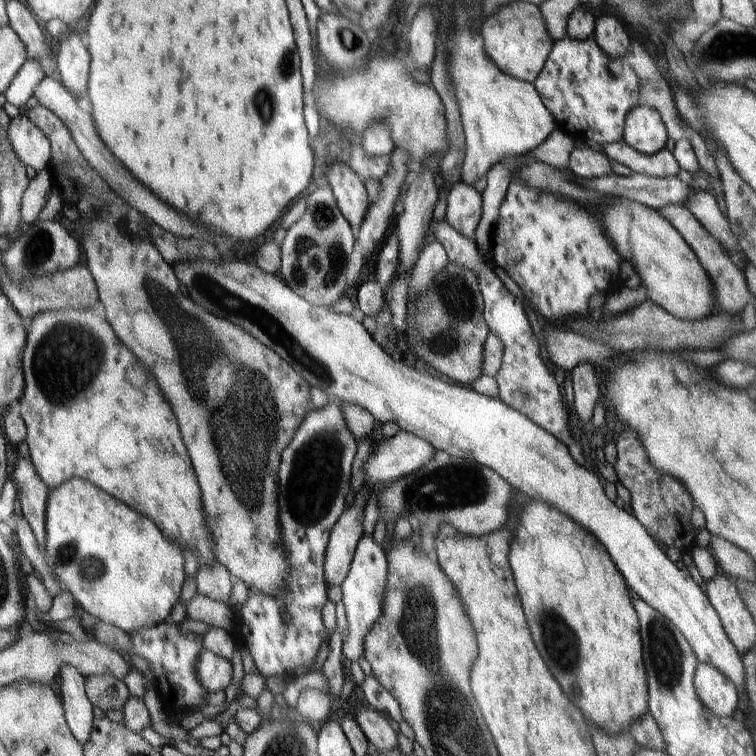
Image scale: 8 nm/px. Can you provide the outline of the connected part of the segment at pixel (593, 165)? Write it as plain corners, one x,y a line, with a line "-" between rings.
592,145
589,148
574,149
565,167
576,177
584,180
594,180
606,174
614,174
607,156

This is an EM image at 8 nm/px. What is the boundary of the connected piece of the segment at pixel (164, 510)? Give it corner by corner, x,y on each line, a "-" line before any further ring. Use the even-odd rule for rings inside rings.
66,308
66,310
56,310
56,312
46,312
46,314
40,314
34,318
34,326
31,326
30,331
27,335
27,344
22,360
22,370
24,371
24,392
22,398
20,398
20,416
26,424
26,444
30,450
30,462
32,466
36,468
38,476
41,478
42,482
46,484
49,490
60,486
62,482
70,480
72,477
86,476
86,480
90,480
92,484
96,484
98,488
102,488
104,492
112,494
117,500
122,500
126,502
130,508
134,508
136,512
148,516
158,529
162,532
162,535
168,541
174,541
183,552
185,549
190,548
196,552
198,556
198,562
200,567
205,567
213,563
215,558
215,553
213,550
212,539
209,538
209,533
207,532
205,526
205,518
202,517
202,502
201,502
201,491
198,488
198,482
196,482
196,476
194,476
194,470
192,470
192,464
190,464
190,458
186,454
186,448
182,444
182,438
180,438
180,432
178,432
178,426
176,426
176,418
170,410
170,406
166,404
166,400
162,398
154,378
146,378
146,384
144,388
134,388
128,380
126,380
126,372
130,366
138,366
138,358
130,352
129,348
126,348
126,345
122,344
119,338
116,338
116,333
112,330
112,327
108,324
107,320
104,318
103,313
100,310
96,310
96,314
88,312
88,310
72,310
72,308
-
100,430
128,430
128,458
124,458
124,466
116,468
116,470
110,470
106,468
96,450
98,450
98,438
100,438

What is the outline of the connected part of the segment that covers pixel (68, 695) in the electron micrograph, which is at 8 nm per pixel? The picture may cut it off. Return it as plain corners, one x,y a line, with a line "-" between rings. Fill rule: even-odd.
72,666
63,667
59,671
59,677
60,696
68,729
84,747
90,739
95,720
94,708
85,694
85,680

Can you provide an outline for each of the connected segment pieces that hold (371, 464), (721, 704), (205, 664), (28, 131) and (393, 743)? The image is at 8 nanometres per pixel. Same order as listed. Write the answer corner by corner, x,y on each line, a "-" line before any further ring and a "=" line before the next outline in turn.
401,430
372,448
370,460
364,464
364,484
373,490
378,482
394,482
418,472
422,466
430,464
434,452
436,448
430,442
=
698,663
693,683
698,700
704,704
708,712
712,712
718,718
733,716
739,702
738,692
718,668
=
203,650
197,661
197,676
208,693
224,691
232,682
234,668
230,661
=
24,111
11,118
6,128
6,136
12,144
14,154
26,168
30,166
36,172
50,168
49,164
52,160
50,142
=
371,707
357,709
355,717
362,732
371,743
373,750
383,753
386,750
396,750
398,733
392,729
388,721

